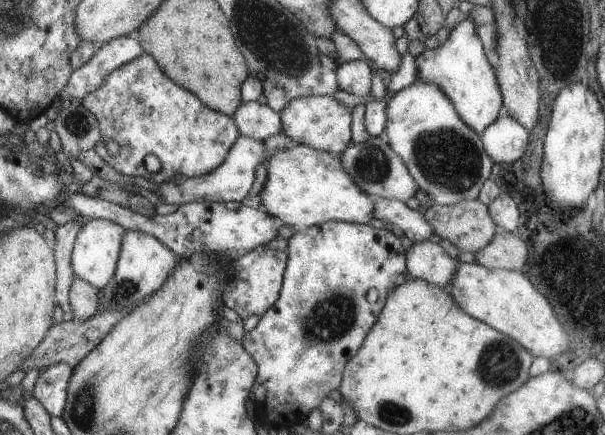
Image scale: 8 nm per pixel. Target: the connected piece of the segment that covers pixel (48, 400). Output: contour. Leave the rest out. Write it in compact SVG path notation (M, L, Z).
M57 363L41 369L36 376L32 397L39 400L50 416L60 416L66 401L66 388L73 368L66 363Z

